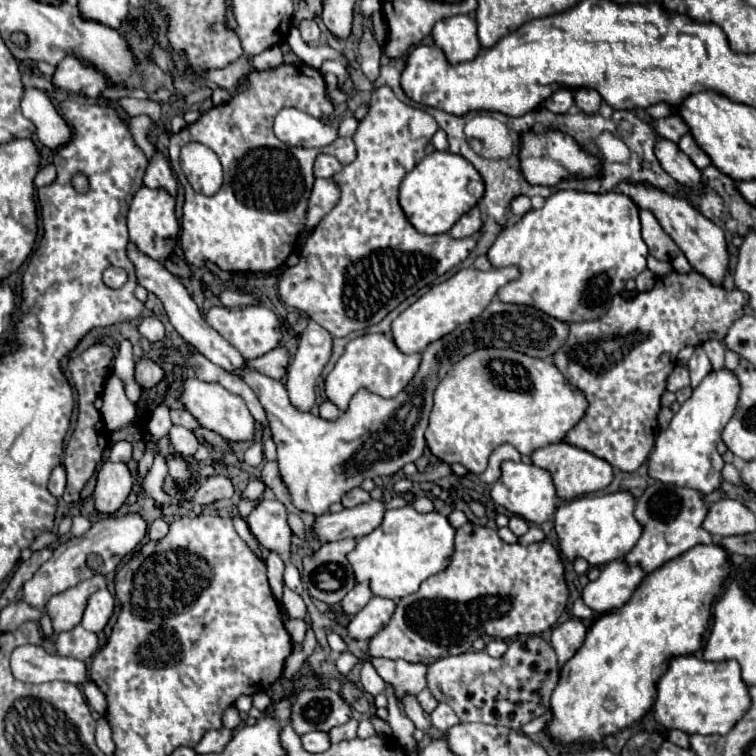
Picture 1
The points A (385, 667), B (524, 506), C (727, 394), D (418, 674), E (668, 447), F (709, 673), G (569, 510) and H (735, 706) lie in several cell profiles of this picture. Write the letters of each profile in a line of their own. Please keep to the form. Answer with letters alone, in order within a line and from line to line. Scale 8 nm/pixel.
A D
B
C E
F H
G

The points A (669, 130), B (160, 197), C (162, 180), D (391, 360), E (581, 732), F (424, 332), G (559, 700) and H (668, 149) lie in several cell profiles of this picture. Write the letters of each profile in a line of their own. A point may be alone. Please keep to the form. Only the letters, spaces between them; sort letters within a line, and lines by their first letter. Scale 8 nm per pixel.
A
B
C
D
E G
F
H

